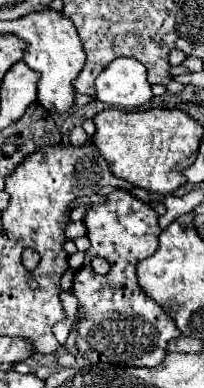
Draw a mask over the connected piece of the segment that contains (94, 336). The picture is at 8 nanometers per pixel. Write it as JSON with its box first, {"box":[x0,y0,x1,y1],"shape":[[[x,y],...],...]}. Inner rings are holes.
{"box":[74,190,180,368],"shape":[[[116,190],[108,196],[108,202],[88,208],[84,224],[88,228],[90,248],[86,252],[86,260],[82,264],[82,270],[76,274],[76,280],[74,280],[74,296],[78,298],[78,304],[84,310],[84,320],[78,326],[78,340],[76,340],[80,354],[84,358],[88,358],[90,362],[102,360],[102,362],[112,362],[112,364],[120,364],[120,366],[146,366],[146,368],[160,366],[168,354],[166,352],[168,342],[178,338],[180,330],[176,328],[174,320],[162,308],[158,308],[158,302],[154,302],[142,290],[142,286],[138,284],[138,274],[136,274],[138,262],[152,256],[160,246],[158,236],[160,236],[162,228],[158,224],[158,214],[148,204],[134,198],[130,192]],[[96,256],[108,260],[110,272],[106,276],[100,276],[92,270],[90,262]]]}

